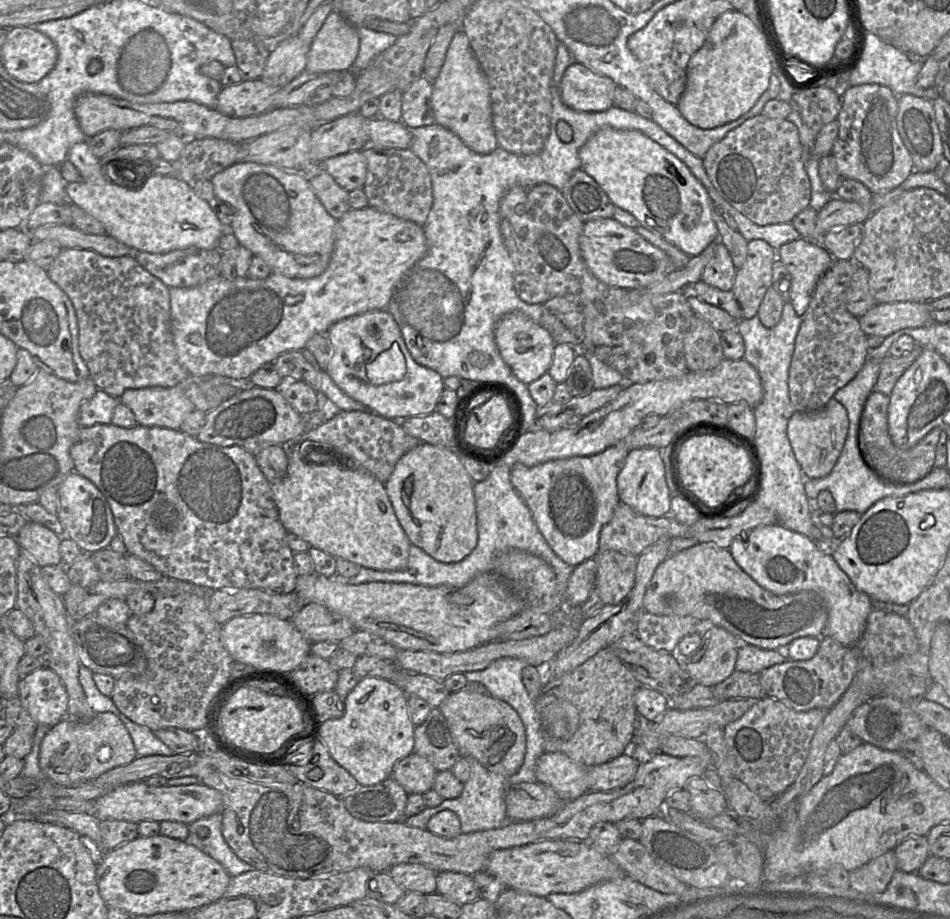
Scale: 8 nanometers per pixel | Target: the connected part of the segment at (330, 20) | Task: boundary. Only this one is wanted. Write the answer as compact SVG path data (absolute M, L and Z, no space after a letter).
M333 10L310 45L305 70L313 73L350 70L358 51L357 29Z

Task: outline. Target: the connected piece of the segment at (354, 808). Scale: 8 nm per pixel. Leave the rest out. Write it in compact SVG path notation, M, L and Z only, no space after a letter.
M392 776L375 785L358 785L341 796L346 809L367 822L389 822L404 819L409 793Z

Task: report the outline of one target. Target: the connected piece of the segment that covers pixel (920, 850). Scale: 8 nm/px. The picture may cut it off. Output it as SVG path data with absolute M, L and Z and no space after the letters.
M910 837L893 850L897 868L905 873L917 873L931 856L927 837Z

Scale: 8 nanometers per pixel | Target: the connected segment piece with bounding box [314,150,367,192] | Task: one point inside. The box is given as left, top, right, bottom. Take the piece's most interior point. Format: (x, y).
(349, 170)

